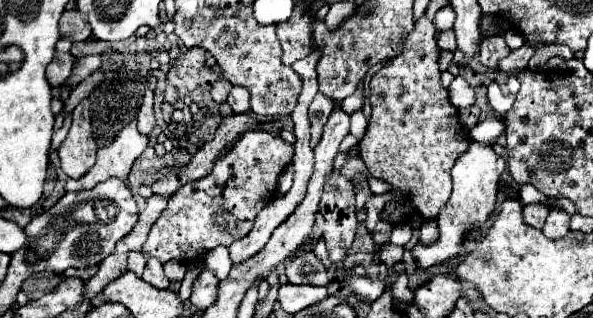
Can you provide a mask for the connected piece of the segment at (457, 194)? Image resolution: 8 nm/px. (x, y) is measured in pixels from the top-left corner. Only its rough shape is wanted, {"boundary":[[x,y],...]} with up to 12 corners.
{"boundary":[[472,142],[452,166],[438,240],[412,250],[420,270],[462,252],[496,208],[506,162]]}

